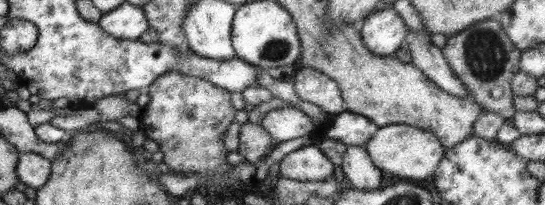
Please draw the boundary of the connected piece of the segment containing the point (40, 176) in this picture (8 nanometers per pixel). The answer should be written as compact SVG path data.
M20 152L18 176L20 182L33 189L42 188L53 174L53 161L35 152Z

